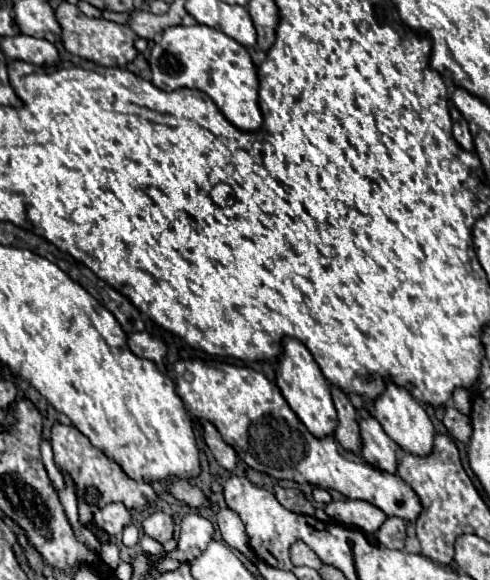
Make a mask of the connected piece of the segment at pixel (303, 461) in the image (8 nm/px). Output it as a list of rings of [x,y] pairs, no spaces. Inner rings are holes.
[[[186,360],[186,362],[176,362],[172,366],[172,380],[178,396],[186,404],[186,410],[190,408],[190,414],[194,414],[196,418],[206,418],[208,422],[212,422],[222,434],[222,438],[236,450],[238,458],[244,460],[250,468],[262,470],[276,480],[288,480],[292,476],[292,480],[296,482],[308,482],[320,488],[334,488],[350,500],[366,500],[370,504],[376,504],[386,516],[398,516],[406,522],[416,520],[418,514],[422,512],[422,502],[418,494],[414,494],[414,490],[406,482],[402,482],[398,474],[388,474],[384,470],[370,466],[360,456],[344,450],[334,436],[326,436],[326,438],[312,436],[306,430],[306,426],[302,426],[298,416],[290,410],[284,396],[278,392],[278,386],[268,382],[264,374],[252,368],[244,368],[244,366],[238,368],[224,362],[208,364],[198,360]]]

